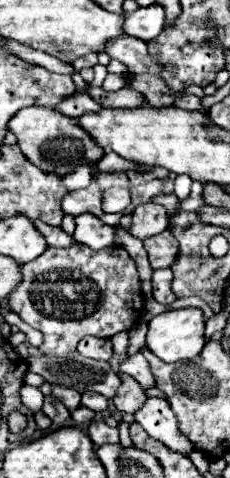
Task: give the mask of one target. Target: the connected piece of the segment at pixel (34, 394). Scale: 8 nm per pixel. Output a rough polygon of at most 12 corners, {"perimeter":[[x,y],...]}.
{"perimeter":[[24,385],[23,404],[33,413],[41,410],[44,395],[39,388]]}

